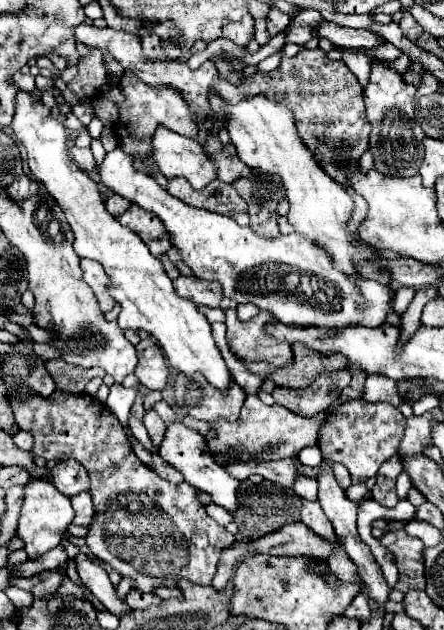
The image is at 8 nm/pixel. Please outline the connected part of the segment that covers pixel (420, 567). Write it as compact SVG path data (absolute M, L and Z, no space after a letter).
M404 530L398 532L386 532L380 538L380 544L392 552L394 562L398 566L398 582L396 590L408 592L408 590L424 590L424 562L422 562L422 550L424 544L418 538L408 536Z

